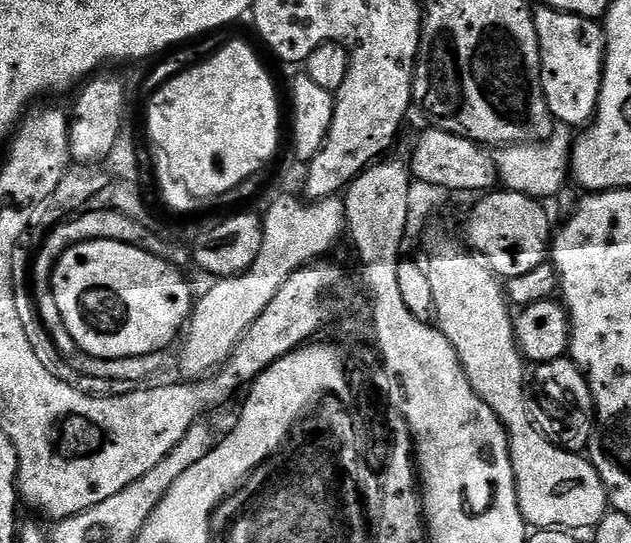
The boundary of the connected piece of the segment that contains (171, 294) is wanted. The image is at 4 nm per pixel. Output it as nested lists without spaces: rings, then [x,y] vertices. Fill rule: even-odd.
[[[97,239],[91,243],[77,243],[75,247],[70,247],[60,257],[60,261],[54,267],[52,282],[54,284],[54,300],[56,305],[60,305],[60,317],[64,317],[64,325],[68,329],[68,333],[72,333],[72,337],[76,341],[79,352],[87,351],[91,360],[100,359],[116,360],[118,358],[134,358],[141,355],[156,354],[165,352],[166,346],[173,341],[174,338],[183,334],[184,328],[187,326],[188,320],[194,310],[196,295],[190,292],[190,283],[185,279],[183,272],[175,267],[173,262],[166,259],[156,257],[152,253],[148,253],[139,247],[133,247],[127,243],[120,241],[108,241],[107,239]]]

